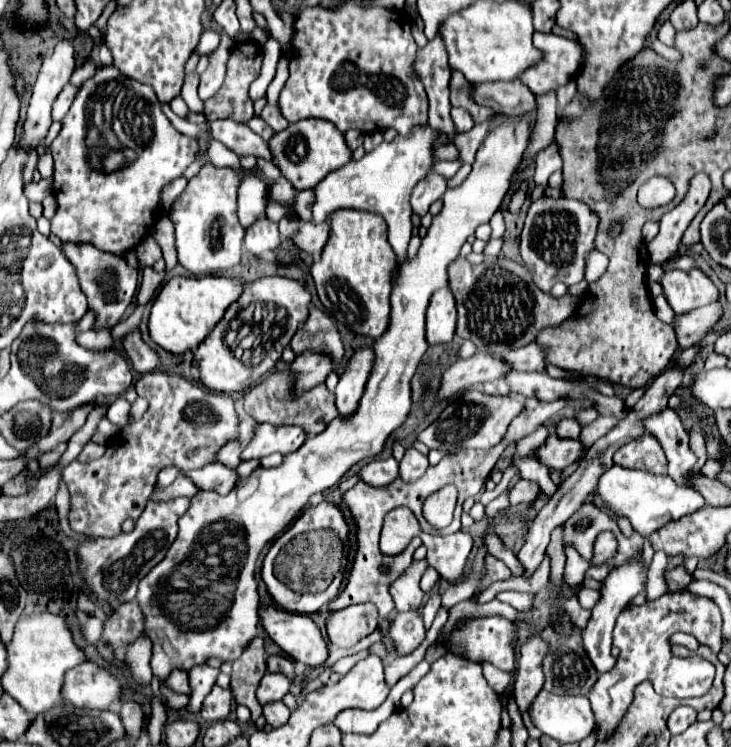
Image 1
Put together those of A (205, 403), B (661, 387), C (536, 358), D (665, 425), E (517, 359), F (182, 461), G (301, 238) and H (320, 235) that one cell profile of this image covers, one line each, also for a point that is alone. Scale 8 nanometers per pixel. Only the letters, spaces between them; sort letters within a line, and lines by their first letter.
A F
B
C E
D
G H

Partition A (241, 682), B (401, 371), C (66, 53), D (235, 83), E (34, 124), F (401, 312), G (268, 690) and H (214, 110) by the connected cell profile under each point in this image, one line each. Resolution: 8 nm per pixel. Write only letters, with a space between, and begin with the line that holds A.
A
B F
C E
D H
G

